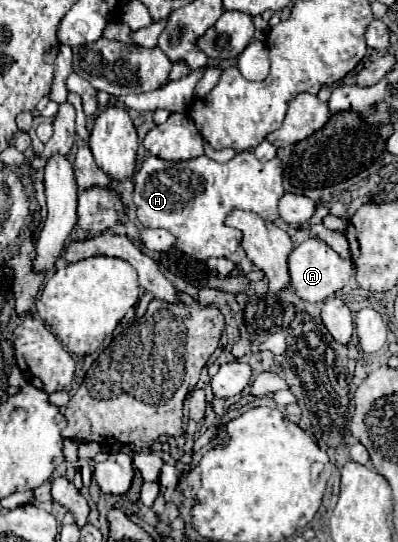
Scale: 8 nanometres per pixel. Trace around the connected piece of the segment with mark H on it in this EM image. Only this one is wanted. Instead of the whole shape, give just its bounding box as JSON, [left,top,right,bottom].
[133,151,285,261]

